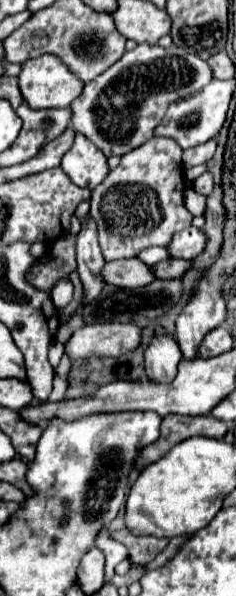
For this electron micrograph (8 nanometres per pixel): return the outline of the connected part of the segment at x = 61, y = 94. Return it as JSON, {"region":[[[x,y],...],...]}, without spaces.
{"region":[[[39,55],[21,65],[19,89],[31,109],[69,107],[83,91],[83,83],[67,71],[55,55]]]}

